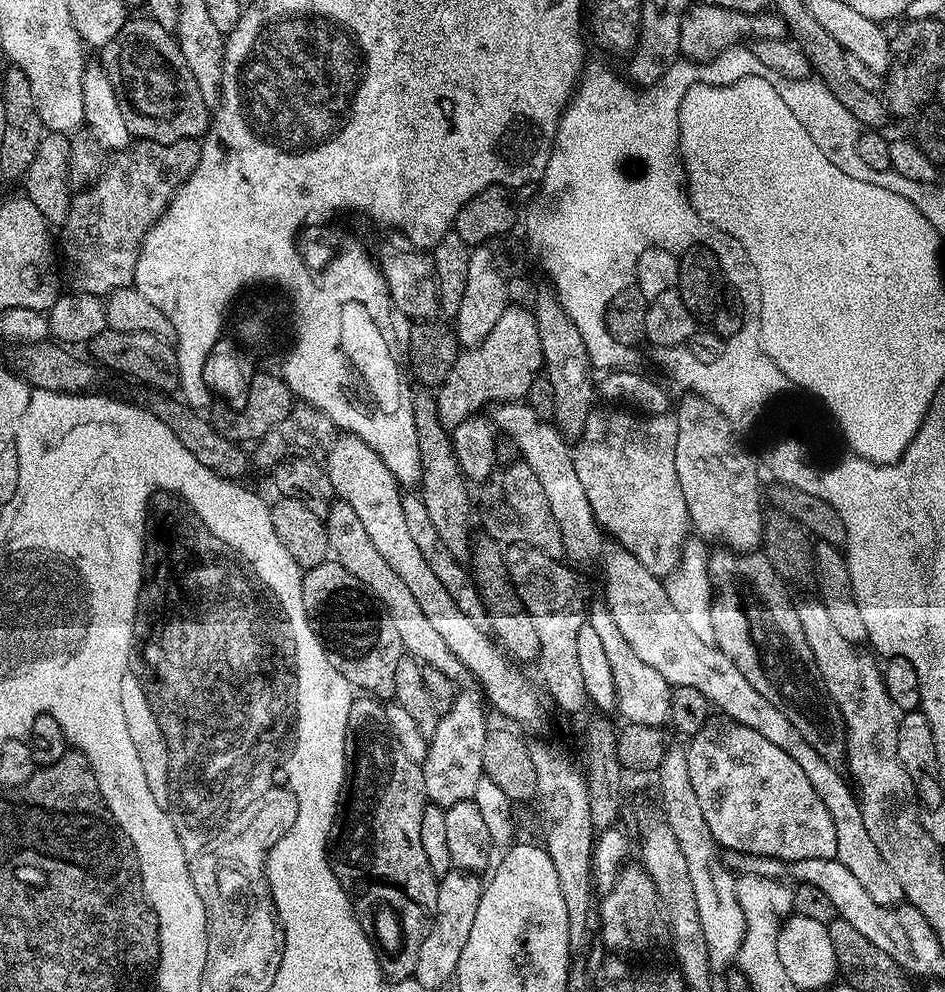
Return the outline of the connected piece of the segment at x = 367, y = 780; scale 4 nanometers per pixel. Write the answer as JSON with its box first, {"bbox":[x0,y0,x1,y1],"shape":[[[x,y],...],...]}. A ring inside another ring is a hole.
{"bbox":[328,694,439,950],"shape":[[[368,694],[353,699],[346,730],[344,791],[328,836],[328,862],[353,897],[383,902],[405,920],[408,944],[414,950],[428,933],[438,902],[439,879],[422,851],[422,814],[428,803],[423,767],[406,758],[392,737],[381,701]]]}

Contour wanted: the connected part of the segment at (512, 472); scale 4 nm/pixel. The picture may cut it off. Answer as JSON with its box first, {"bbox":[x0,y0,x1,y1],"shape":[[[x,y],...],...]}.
{"bbox":[478,462,564,560],"shape":[[[517,462],[497,467],[487,480],[483,481],[478,496],[478,524],[483,535],[494,538],[501,546],[521,544],[534,550],[542,550],[550,558],[560,560],[564,556],[562,530],[550,514],[550,502],[546,502],[546,490],[538,482],[538,474],[527,462]]]}

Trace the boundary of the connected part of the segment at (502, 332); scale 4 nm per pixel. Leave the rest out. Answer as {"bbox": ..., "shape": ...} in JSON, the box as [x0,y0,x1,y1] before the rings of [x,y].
{"bbox":[434,306,544,426],"shape":[[[509,306],[498,318],[498,326],[486,334],[481,344],[475,344],[473,348],[464,348],[459,358],[450,366],[450,374],[446,374],[444,381],[435,389],[434,399],[436,401],[436,413],[438,418],[446,426],[461,424],[463,420],[473,419],[476,412],[483,404],[491,405],[493,402],[520,402],[525,399],[530,390],[530,382],[541,375],[544,367],[542,358],[542,342],[538,338],[538,326],[535,315],[524,308]]]}

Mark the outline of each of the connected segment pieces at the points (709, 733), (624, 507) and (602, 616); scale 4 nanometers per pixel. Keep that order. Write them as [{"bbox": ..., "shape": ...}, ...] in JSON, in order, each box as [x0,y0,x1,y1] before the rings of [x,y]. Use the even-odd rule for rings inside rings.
[{"bbox":[687,714,838,862],"shape":[[[723,714],[709,715],[706,726],[690,738],[687,745],[690,782],[698,793],[698,803],[702,806],[702,815],[706,817],[706,826],[721,849],[728,852],[745,852],[747,856],[769,856],[775,860],[791,862],[818,858],[830,860],[838,850],[838,838],[834,838],[834,818],[826,810],[818,790],[810,786],[806,770],[786,754],[778,750],[774,742],[766,742],[758,730],[742,726]]]},{"bbox":[572,406,690,577],"shape":[[[616,406],[604,407],[608,408],[593,407],[592,413],[586,418],[583,434],[575,441],[572,454],[574,470],[578,470],[578,479],[582,482],[582,486],[586,486],[586,498],[590,498],[590,510],[594,510],[596,520],[605,533],[620,547],[625,548],[628,552],[633,552],[646,566],[646,570],[650,570],[655,576],[667,577],[669,573],[675,571],[678,563],[680,563],[681,547],[689,535],[687,532],[690,532],[686,498],[682,498],[682,486],[678,486],[678,470],[674,470],[674,446],[678,446],[678,426],[676,425],[675,415],[650,416],[647,414],[633,414],[631,411],[621,410]]]},{"bbox":[586,606,672,728],"shape":[[[599,606],[587,613],[586,620],[594,626],[602,642],[602,647],[610,661],[610,670],[614,673],[614,690],[616,691],[617,713],[621,712],[627,723],[637,724],[638,726],[654,726],[655,728],[664,728],[668,724],[668,715],[670,714],[670,694],[672,688],[658,674],[658,670],[653,670],[651,666],[646,666],[634,650],[630,650],[630,642],[622,638],[618,631],[618,625],[614,618],[608,613],[607,607]]]}]

